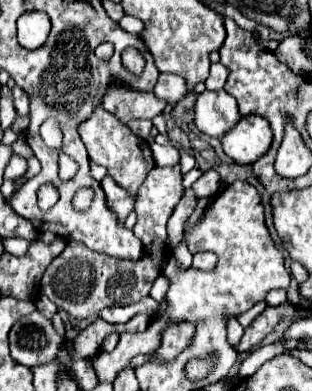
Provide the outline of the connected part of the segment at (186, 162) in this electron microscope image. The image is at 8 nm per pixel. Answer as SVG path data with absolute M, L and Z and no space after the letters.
M170 142L170 145L176 148L180 154L181 173L187 173L195 167L195 158L185 151L179 144Z

